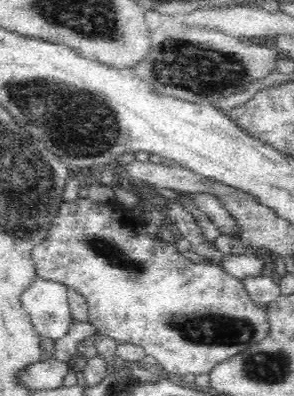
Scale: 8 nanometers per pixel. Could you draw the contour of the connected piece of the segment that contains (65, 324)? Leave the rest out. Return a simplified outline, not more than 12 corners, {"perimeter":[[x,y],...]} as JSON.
{"perimeter":[[38,277],[21,303],[37,335],[67,335],[65,285]]}

